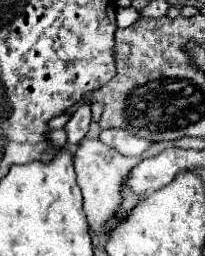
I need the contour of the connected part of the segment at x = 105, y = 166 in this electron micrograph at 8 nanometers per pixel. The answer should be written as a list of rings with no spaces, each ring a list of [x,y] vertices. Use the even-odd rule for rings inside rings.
[[[92,139],[92,141],[82,141],[78,151],[76,151],[76,181],[82,189],[82,195],[84,195],[84,213],[86,213],[86,219],[90,223],[90,229],[98,235],[98,237],[108,237],[110,233],[110,227],[106,223],[114,221],[118,217],[118,211],[120,211],[120,205],[124,201],[124,179],[126,179],[126,173],[138,163],[153,157],[164,149],[171,147],[171,141],[162,141],[152,143],[150,149],[141,155],[140,157],[124,157],[120,153],[116,153],[114,149],[102,145],[98,139]]]

